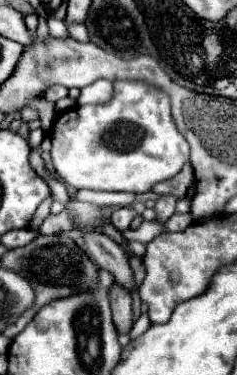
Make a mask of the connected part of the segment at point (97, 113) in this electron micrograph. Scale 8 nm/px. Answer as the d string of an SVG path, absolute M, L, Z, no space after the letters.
M117 81L117 93L105 105L81 105L61 113L51 131L51 159L57 175L75 189L93 191L151 191L159 181L175 177L189 159L189 145L171 119L169 97L147 85L135 81Z

